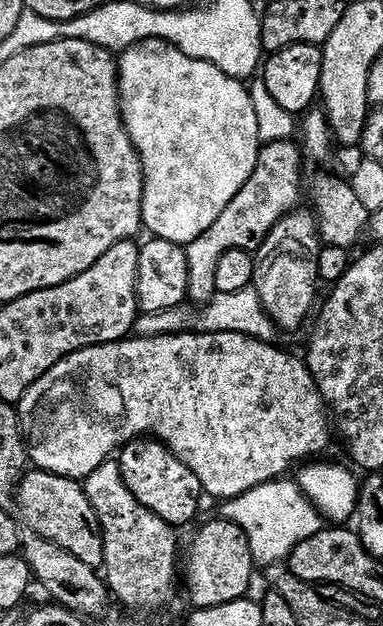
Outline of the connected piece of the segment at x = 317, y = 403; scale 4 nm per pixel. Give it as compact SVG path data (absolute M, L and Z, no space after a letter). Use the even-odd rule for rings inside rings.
M178 332L174 336L161 336L160 338L137 336L117 340L111 344L97 344L91 348L81 348L80 351L65 356L56 366L52 366L52 370L48 370L48 374L41 376L26 391L25 398L17 405L16 411L26 437L29 463L43 472L67 476L69 480L82 482L88 474L92 474L92 470L96 470L96 466L111 459L130 441L147 436L158 440L172 454L176 454L176 458L180 458L180 462L184 462L184 466L188 466L188 470L192 470L192 474L200 478L203 493L207 497L215 496L218 502L236 498L269 480L285 477L290 467L293 469L311 458L321 457L318 455L330 444L332 420L328 415L328 405L322 399L305 359L301 355L293 356L292 353L285 352L282 348L273 348L274 346L273 343L264 340L231 332ZM37 404L42 404L42 412L46 416L38 416Z

